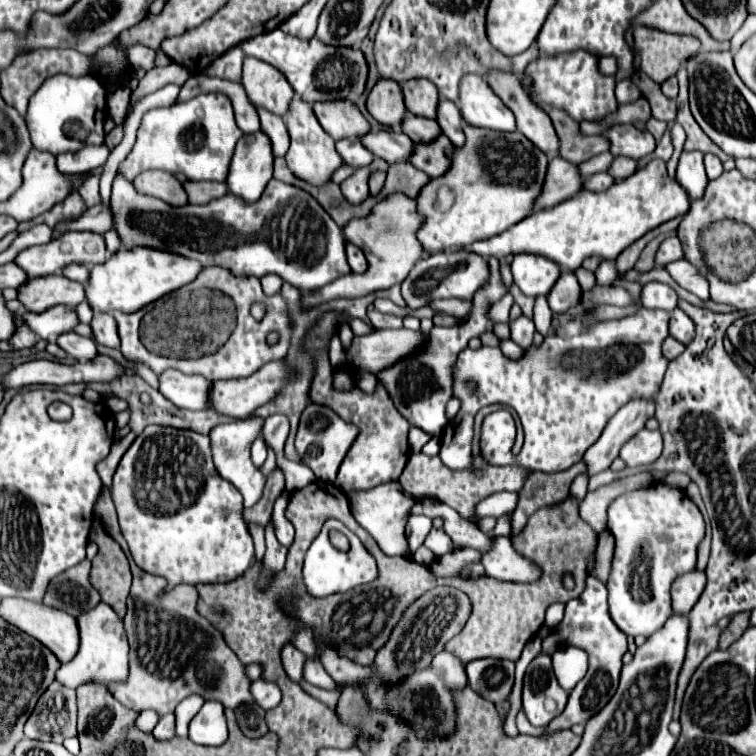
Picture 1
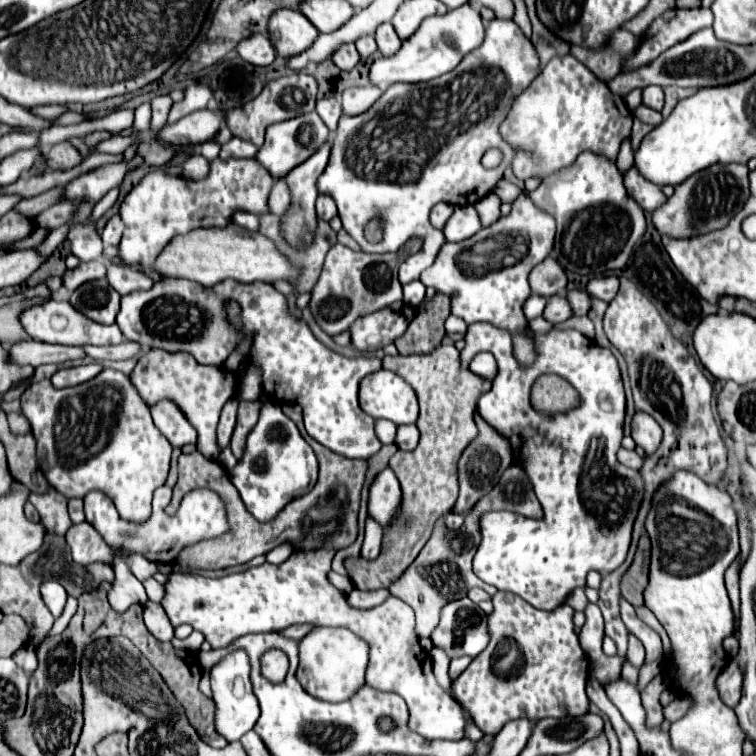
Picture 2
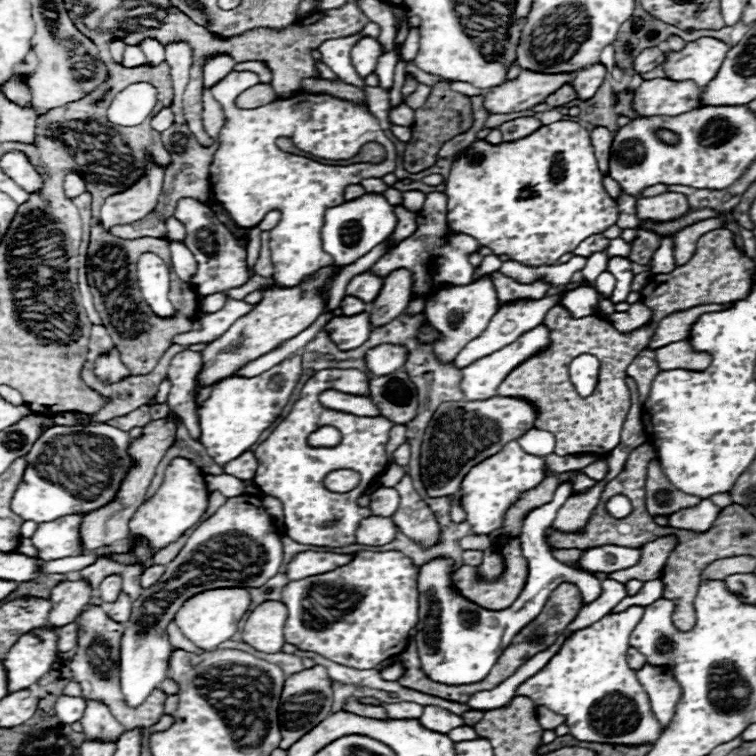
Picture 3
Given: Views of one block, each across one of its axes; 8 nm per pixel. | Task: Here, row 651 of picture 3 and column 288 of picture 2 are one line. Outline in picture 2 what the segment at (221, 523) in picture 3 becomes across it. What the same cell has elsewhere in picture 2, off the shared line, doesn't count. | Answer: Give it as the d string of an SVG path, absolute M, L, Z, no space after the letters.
M316 112L286 120L286 122L278 122L268 126L266 130L266 142L264 146L258 150L256 160L274 176L280 178L284 174L288 174L292 168L296 168L298 164L302 164L304 160L308 160L326 140L328 140L328 128L324 126L324 122L320 120L320 116Z

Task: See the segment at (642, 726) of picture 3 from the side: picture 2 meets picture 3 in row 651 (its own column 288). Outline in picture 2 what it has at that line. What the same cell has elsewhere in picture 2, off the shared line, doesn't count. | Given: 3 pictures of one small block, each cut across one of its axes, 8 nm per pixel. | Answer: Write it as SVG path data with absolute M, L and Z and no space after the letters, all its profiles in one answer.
M316 550L312 554L294 552L288 562L280 566L262 564L258 568L250 568L246 572L230 574L224 578L204 578L204 576L188 576L188 574L170 574L166 584L166 596L162 600L162 608L166 610L172 626L190 624L194 630L202 632L206 640L212 644L212 648L224 648L234 638L240 638L250 632L280 632L292 624L316 624L316 626L344 626L364 638L370 644L370 664L366 674L366 684L380 690L380 692L394 692L404 698L408 704L410 720L408 726L412 732L420 734L428 740L462 740L466 736L466 724L470 714L450 698L450 694L444 692L442 686L438 686L434 674L432 674L432 660L430 654L426 654L418 638L414 634L414 614L410 606L406 606L402 600L390 596L386 602L372 610L354 610L348 606L342 592L338 592L328 582L330 562L334 558L334 552L330 550Z

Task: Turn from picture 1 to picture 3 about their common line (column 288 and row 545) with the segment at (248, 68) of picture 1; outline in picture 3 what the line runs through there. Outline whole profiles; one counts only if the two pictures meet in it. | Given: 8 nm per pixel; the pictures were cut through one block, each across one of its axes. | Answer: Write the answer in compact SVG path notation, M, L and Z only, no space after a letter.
M152 420L144 426L142 436L130 442L128 454L136 464L128 470L126 478L122 480L122 484L118 488L118 496L114 496L114 500L110 504L106 504L94 512L88 512L82 520L82 544L86 550L110 546L110 544L128 536L130 516L134 516L138 506L144 504L144 494L146 494L146 488L150 486L150 482L154 478L156 466L162 460L162 456L166 454L166 450L174 444L174 440L176 440L176 426L172 420Z

